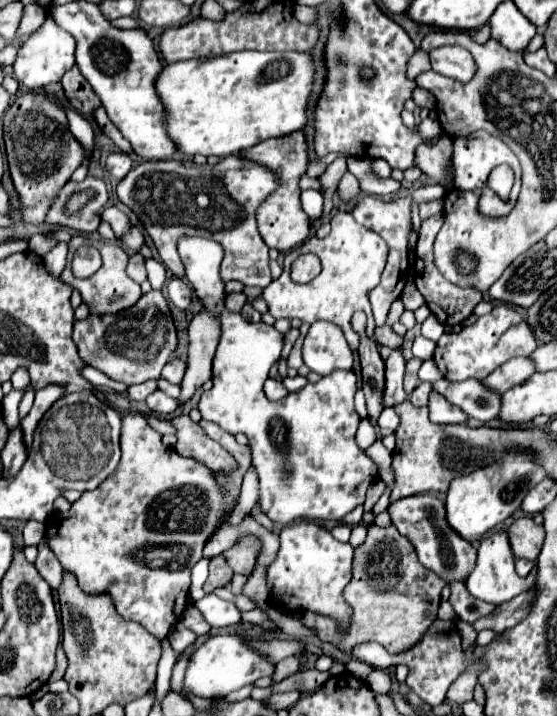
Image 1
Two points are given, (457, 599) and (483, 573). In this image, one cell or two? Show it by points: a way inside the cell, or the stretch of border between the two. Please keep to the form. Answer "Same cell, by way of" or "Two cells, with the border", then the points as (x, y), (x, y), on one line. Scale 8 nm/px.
Two cells, with the border (465, 581), (468, 591), (473, 596), (476, 596), (478, 599), (481, 599), (482, 601), (493, 603), (493, 606), (495, 606)

